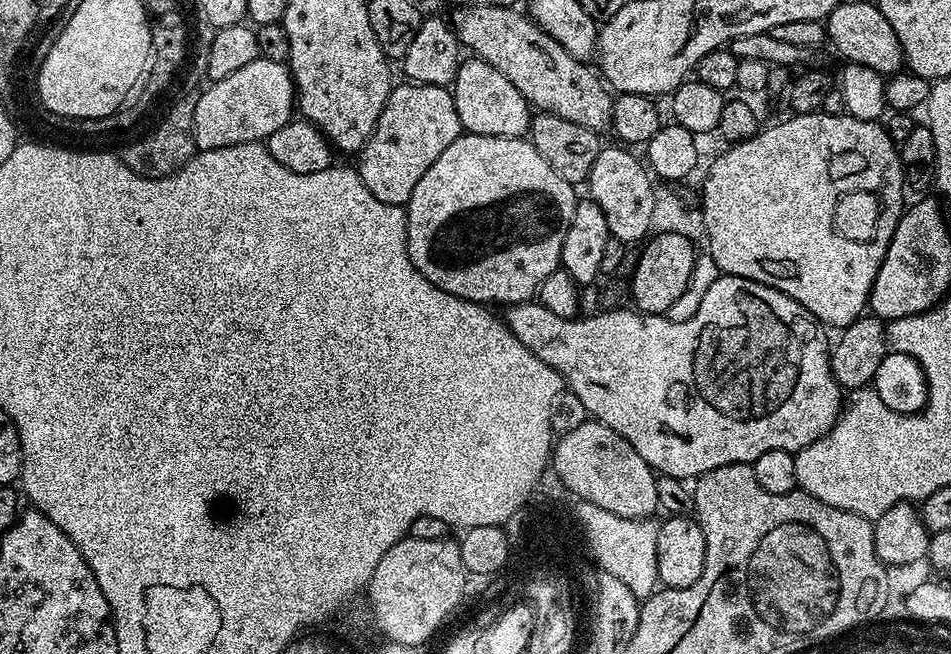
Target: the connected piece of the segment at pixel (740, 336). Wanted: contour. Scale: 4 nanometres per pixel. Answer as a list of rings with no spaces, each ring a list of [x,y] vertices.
[[[717,275],[716,280],[710,285],[710,290],[702,294],[698,310],[694,310],[694,314],[686,318],[686,322],[674,322],[664,314],[645,314],[628,306],[608,311],[600,310],[596,312],[597,316],[581,315],[579,318],[558,318],[558,314],[546,310],[546,306],[539,302],[514,304],[505,312],[508,313],[503,313],[502,319],[514,334],[514,338],[518,338],[518,342],[522,342],[526,350],[542,358],[546,366],[550,366],[559,374],[567,391],[569,388],[576,395],[577,402],[588,411],[587,415],[610,426],[610,430],[620,432],[622,438],[631,442],[634,450],[638,450],[638,454],[646,458],[652,471],[662,476],[673,476],[688,482],[693,478],[705,476],[718,466],[751,465],[758,458],[758,454],[766,454],[766,450],[786,450],[793,454],[801,452],[806,446],[818,442],[818,438],[826,435],[836,424],[836,419],[842,411],[842,389],[832,373],[830,340],[824,337],[825,329],[820,321],[814,319],[801,304],[794,302],[794,298],[741,276]]]

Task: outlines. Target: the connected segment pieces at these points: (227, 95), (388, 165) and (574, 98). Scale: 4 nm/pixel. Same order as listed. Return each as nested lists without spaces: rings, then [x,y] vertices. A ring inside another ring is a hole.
[[[261,58],[250,62],[250,66],[242,66],[242,70],[230,74],[230,78],[222,78],[207,86],[205,92],[199,93],[194,110],[192,133],[196,135],[197,149],[264,142],[293,119],[296,86],[287,63]]]
[[[411,82],[403,83],[397,83],[393,87],[370,138],[358,153],[358,159],[360,159],[358,171],[370,194],[374,194],[378,202],[390,202],[401,206],[407,205],[414,186],[418,186],[418,178],[422,178],[422,174],[426,174],[426,170],[430,170],[430,166],[438,162],[438,154],[442,154],[442,150],[446,150],[446,146],[450,146],[450,142],[454,142],[462,134],[458,106],[448,88]]]
[[[502,6],[460,8],[454,20],[456,37],[467,51],[468,48],[472,51],[469,53],[475,59],[484,60],[506,74],[533,109],[566,118],[566,122],[586,126],[597,134],[603,133],[603,128],[607,129],[612,122],[614,99],[605,81],[593,69],[592,73],[585,61],[574,58],[570,50],[558,46],[558,42],[539,28],[531,16],[516,11],[515,7]]]

